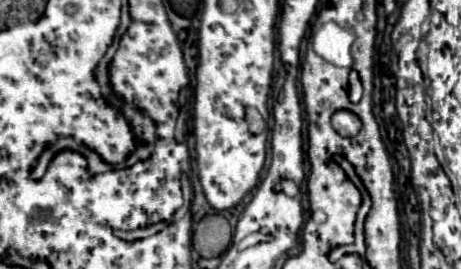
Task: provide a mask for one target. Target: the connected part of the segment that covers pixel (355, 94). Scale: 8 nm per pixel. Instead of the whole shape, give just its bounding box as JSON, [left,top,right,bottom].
[349,69,363,103]

